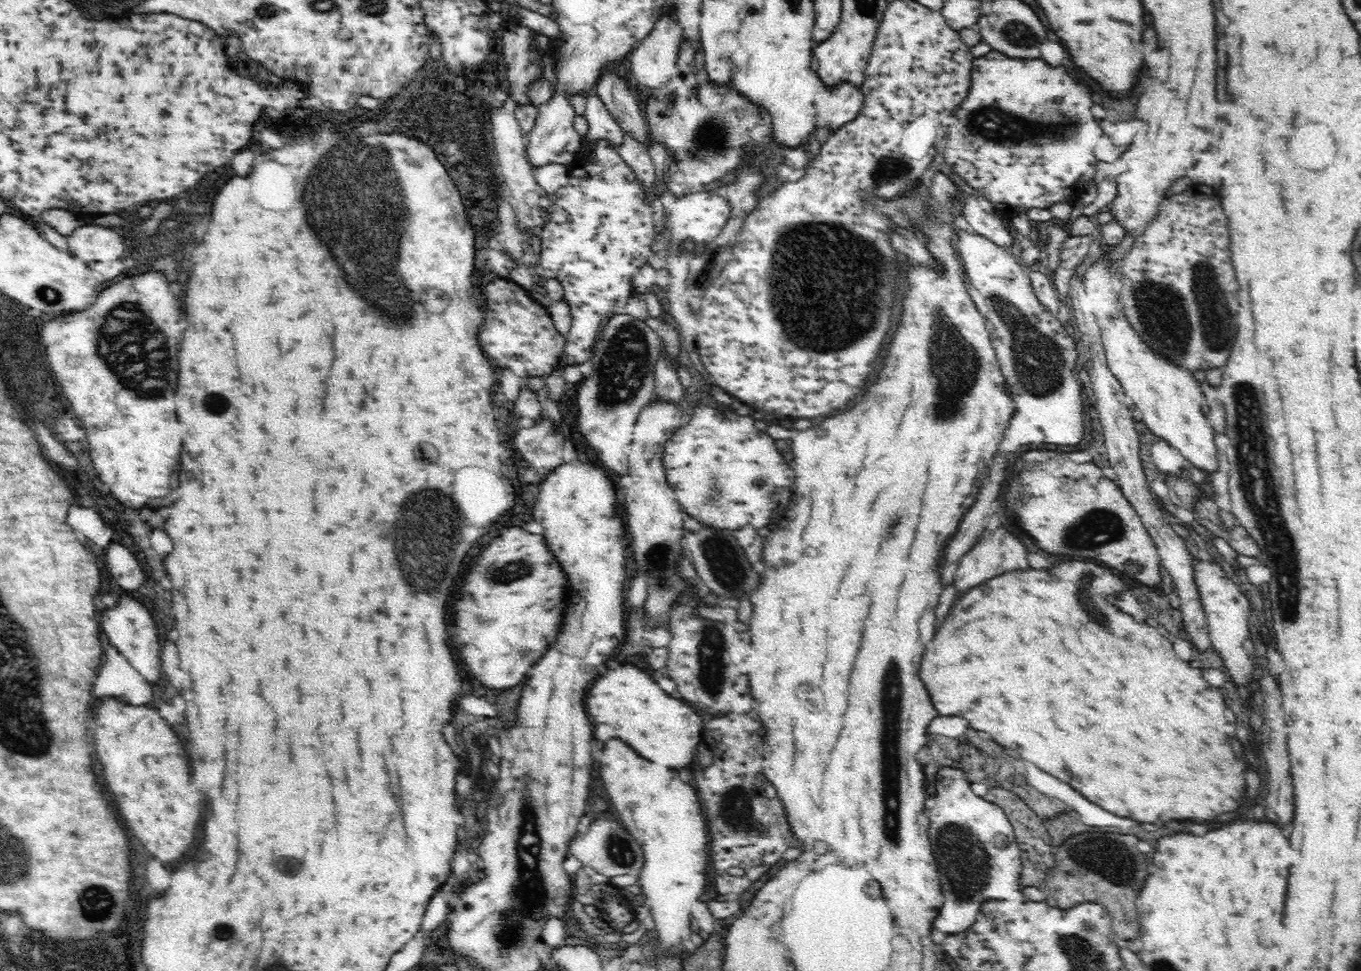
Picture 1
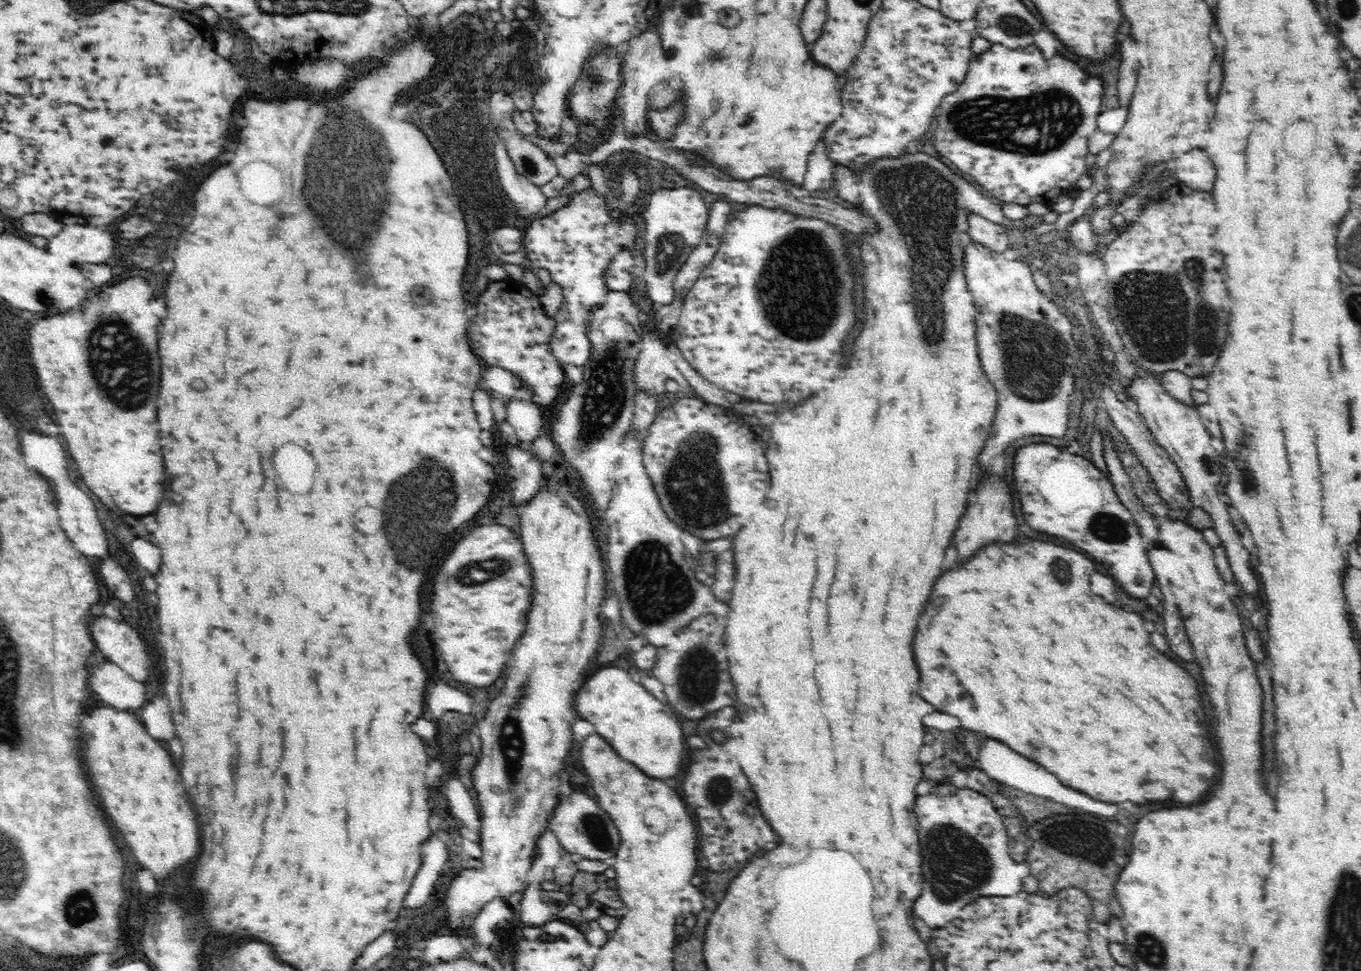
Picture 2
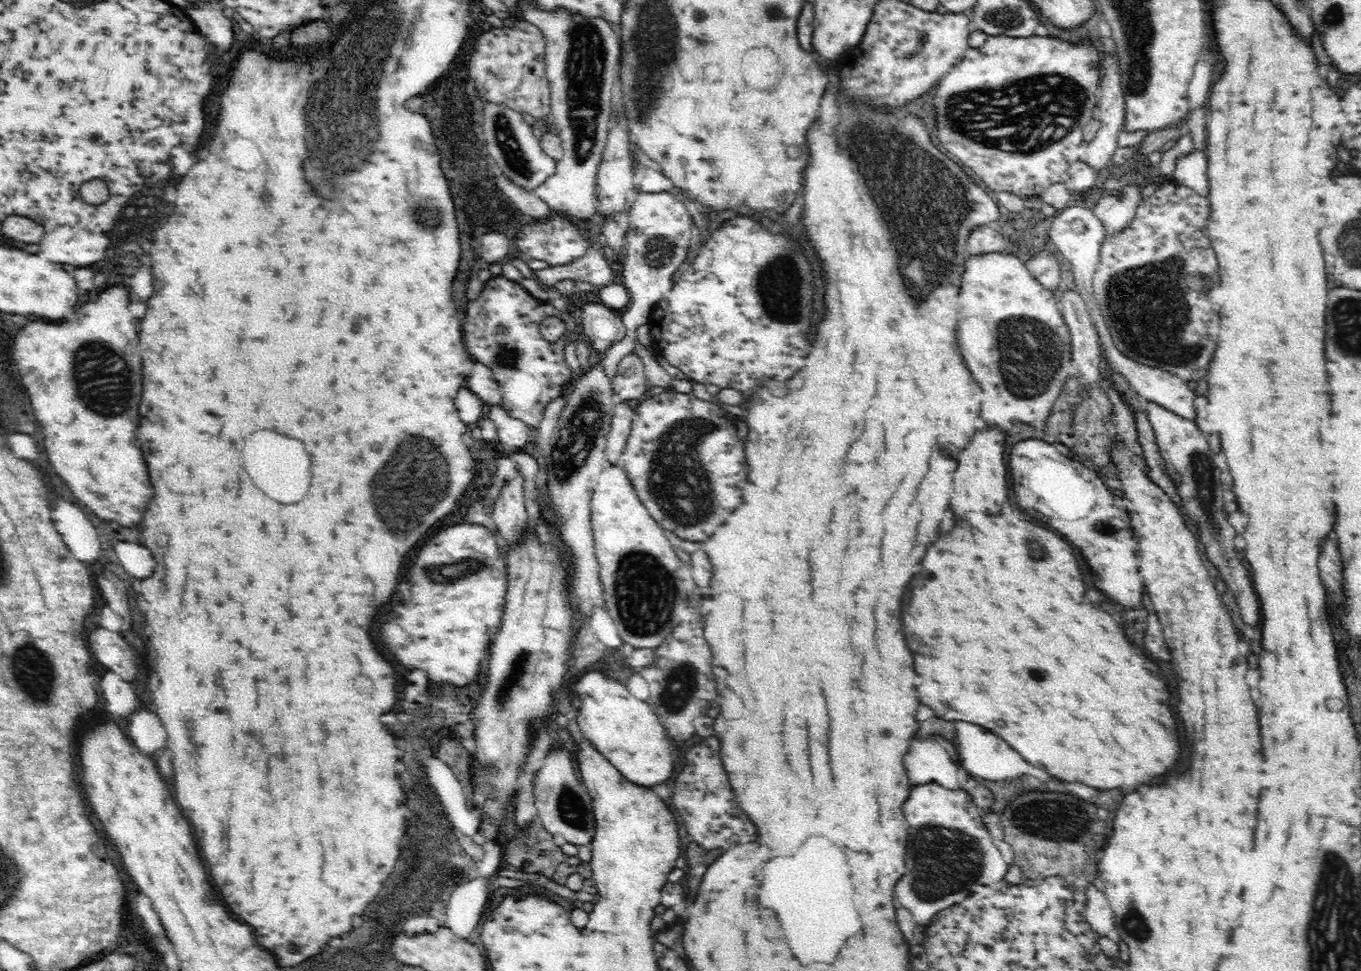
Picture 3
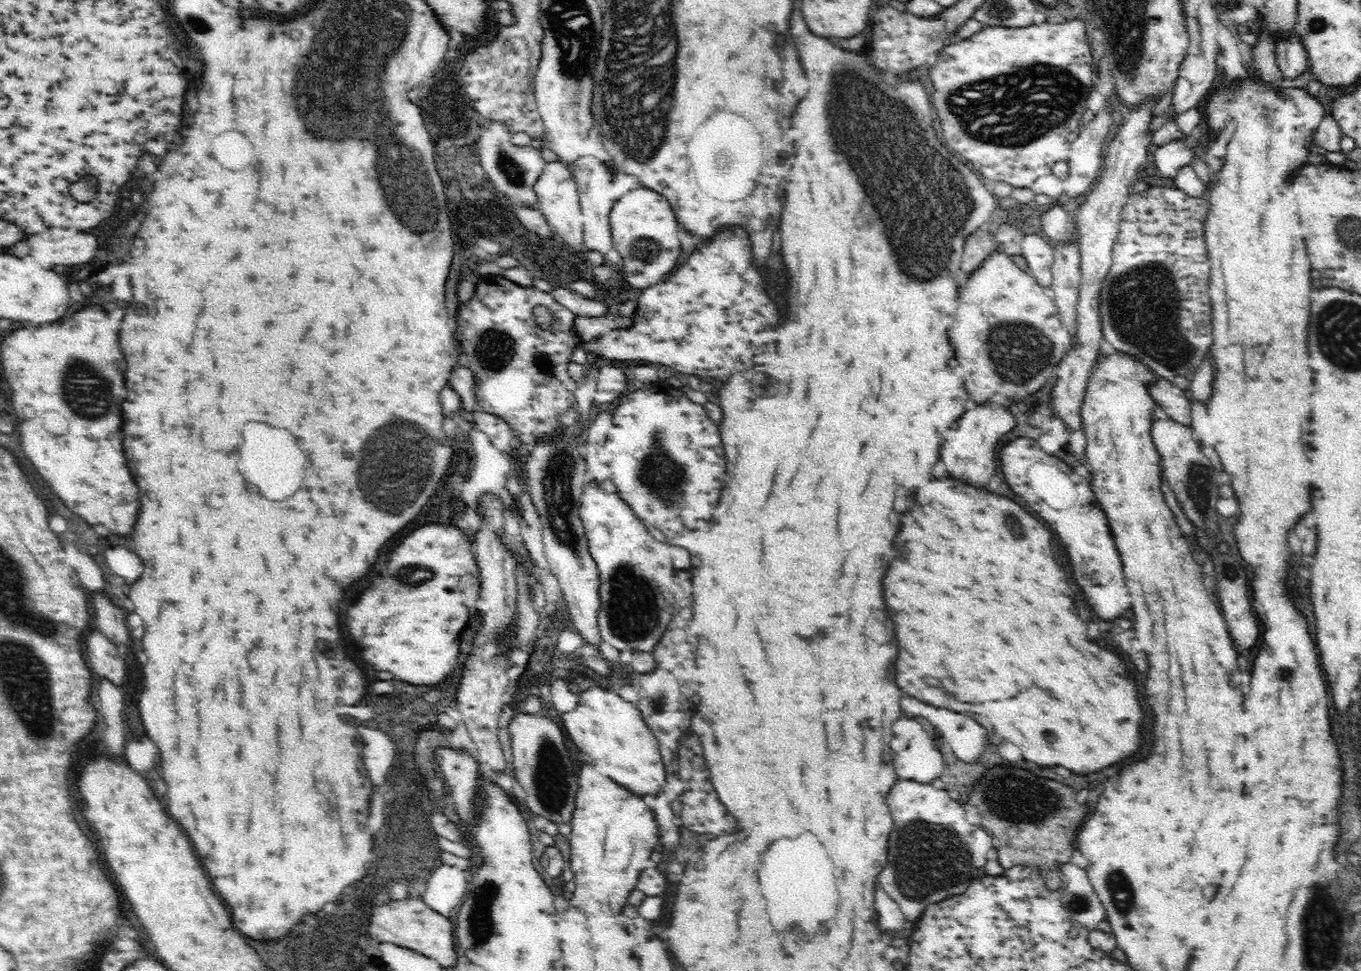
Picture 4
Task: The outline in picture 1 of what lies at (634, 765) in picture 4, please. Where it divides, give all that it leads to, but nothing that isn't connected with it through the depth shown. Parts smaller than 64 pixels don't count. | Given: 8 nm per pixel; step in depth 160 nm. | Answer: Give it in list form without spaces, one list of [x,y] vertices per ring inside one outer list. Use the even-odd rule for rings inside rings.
[[[620,666],[606,672],[604,678],[592,684],[585,700],[592,720],[610,724],[620,740],[652,764],[658,762],[659,766],[672,769],[686,767],[702,743],[704,723],[699,711],[684,700],[668,696],[650,674],[636,666]]]

